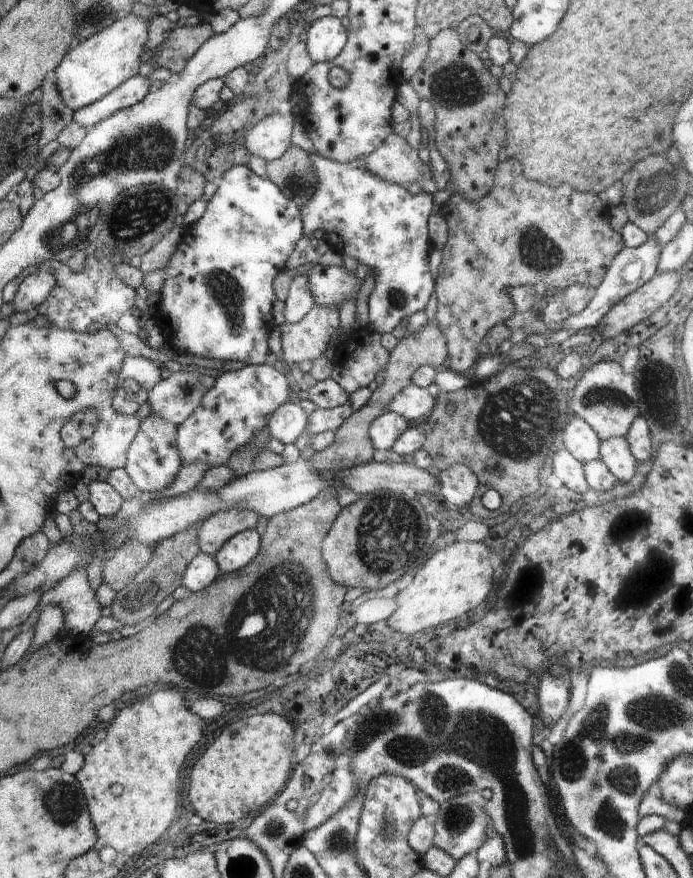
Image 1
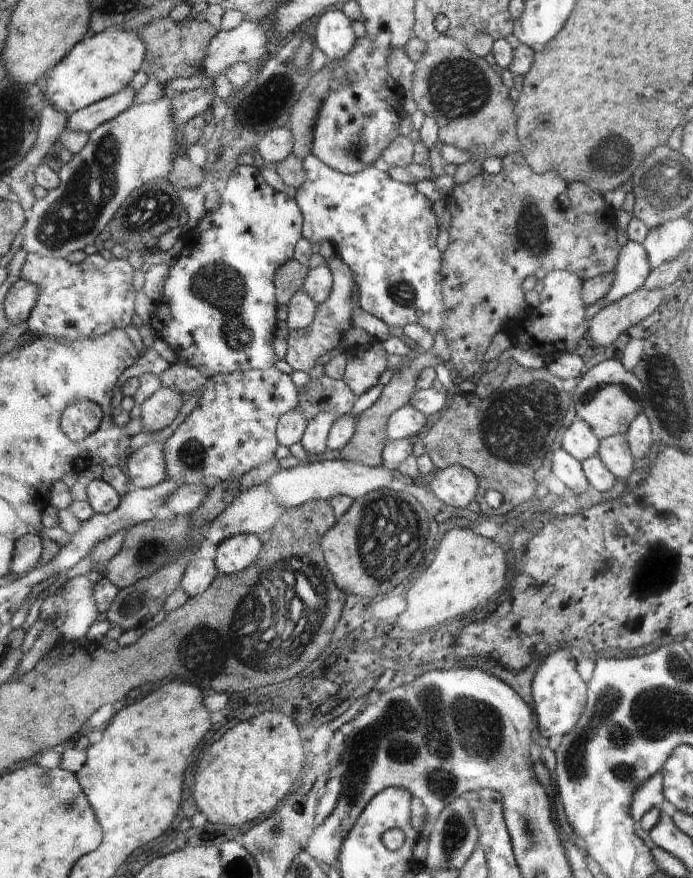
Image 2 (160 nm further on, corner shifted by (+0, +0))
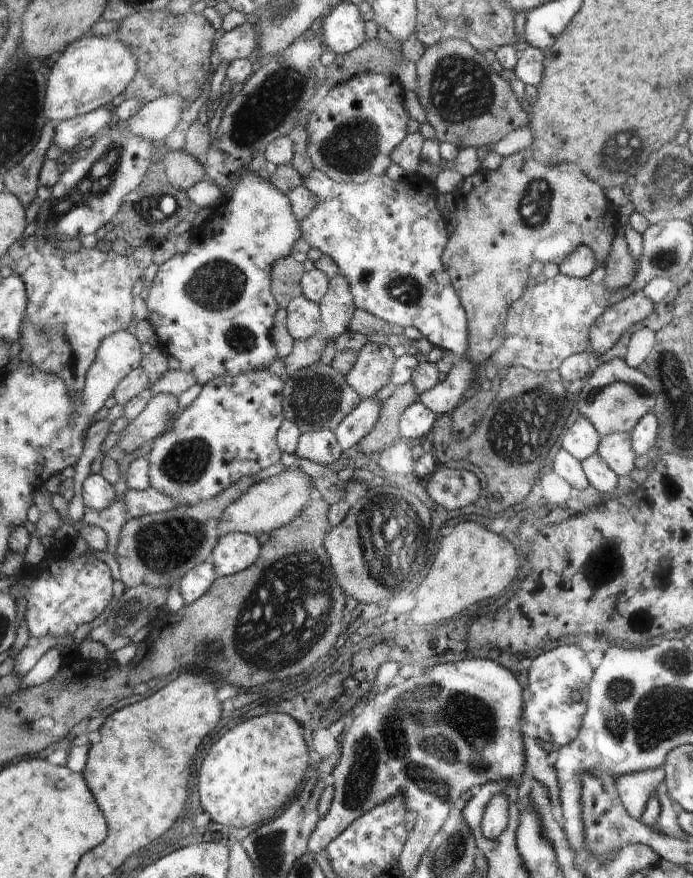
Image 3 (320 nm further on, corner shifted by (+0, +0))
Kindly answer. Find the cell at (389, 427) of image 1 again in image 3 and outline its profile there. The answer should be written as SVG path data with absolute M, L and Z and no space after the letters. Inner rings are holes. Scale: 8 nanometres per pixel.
M414 401L401 414L399 420L400 437L426 439L428 434L432 432L437 418L438 415L426 408L422 401Z

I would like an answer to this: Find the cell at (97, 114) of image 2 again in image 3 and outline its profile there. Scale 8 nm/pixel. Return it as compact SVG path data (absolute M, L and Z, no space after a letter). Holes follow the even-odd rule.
M111 104L110 107L102 107L100 110L93 110L92 113L57 123L53 142L64 152L75 151L76 146L83 140L94 139L102 129L108 128L112 116L110 110L114 111L114 109Z

